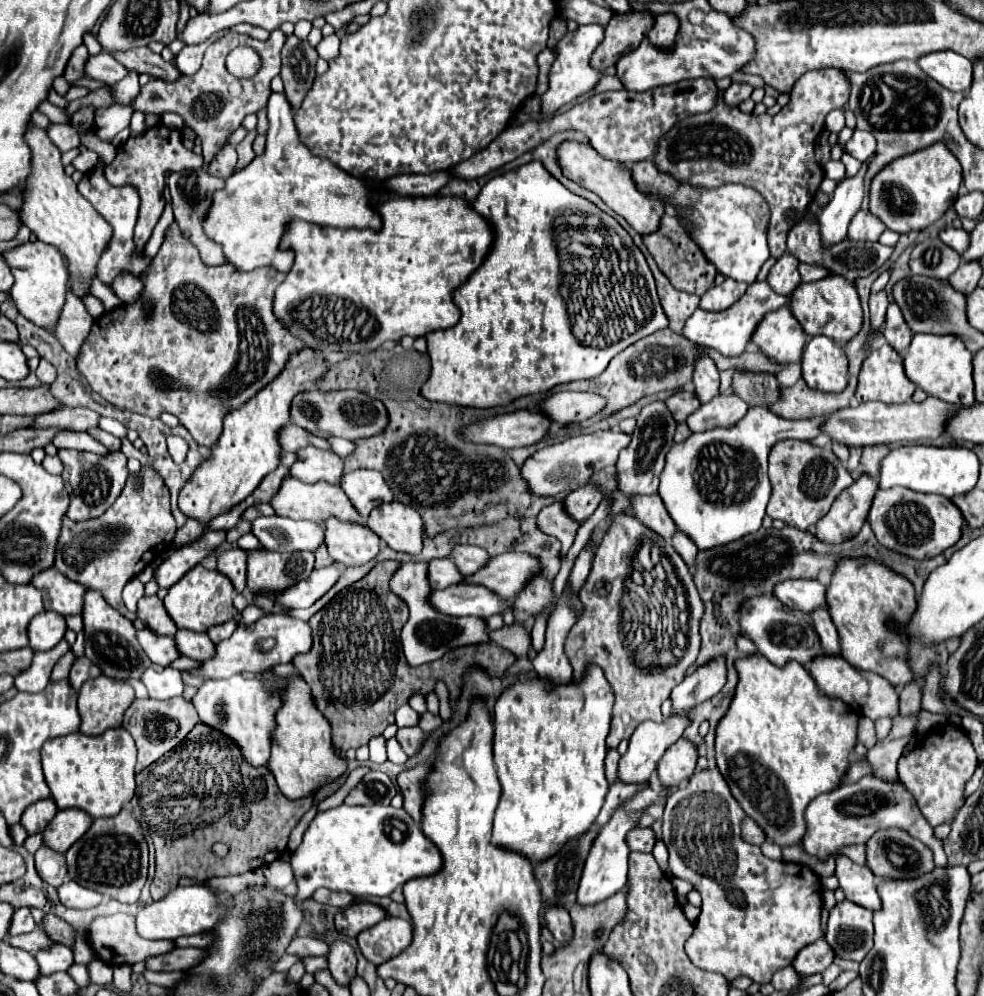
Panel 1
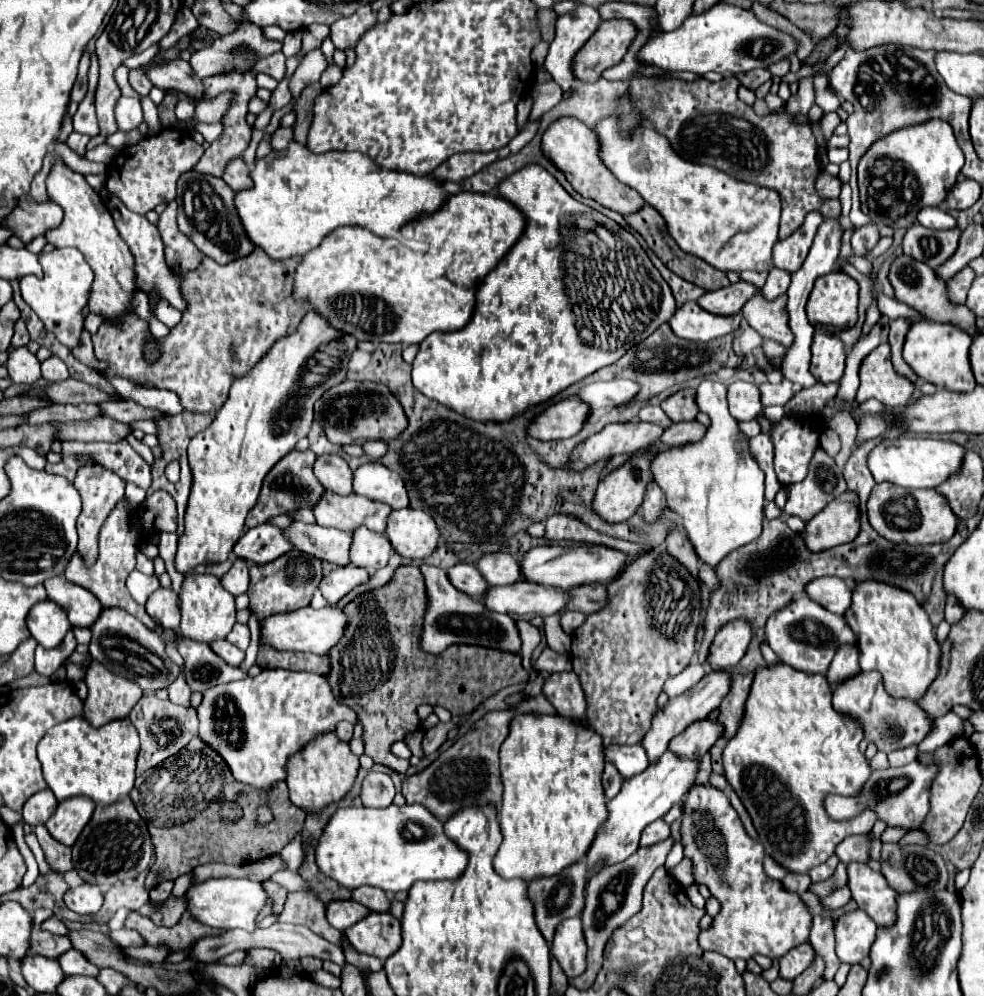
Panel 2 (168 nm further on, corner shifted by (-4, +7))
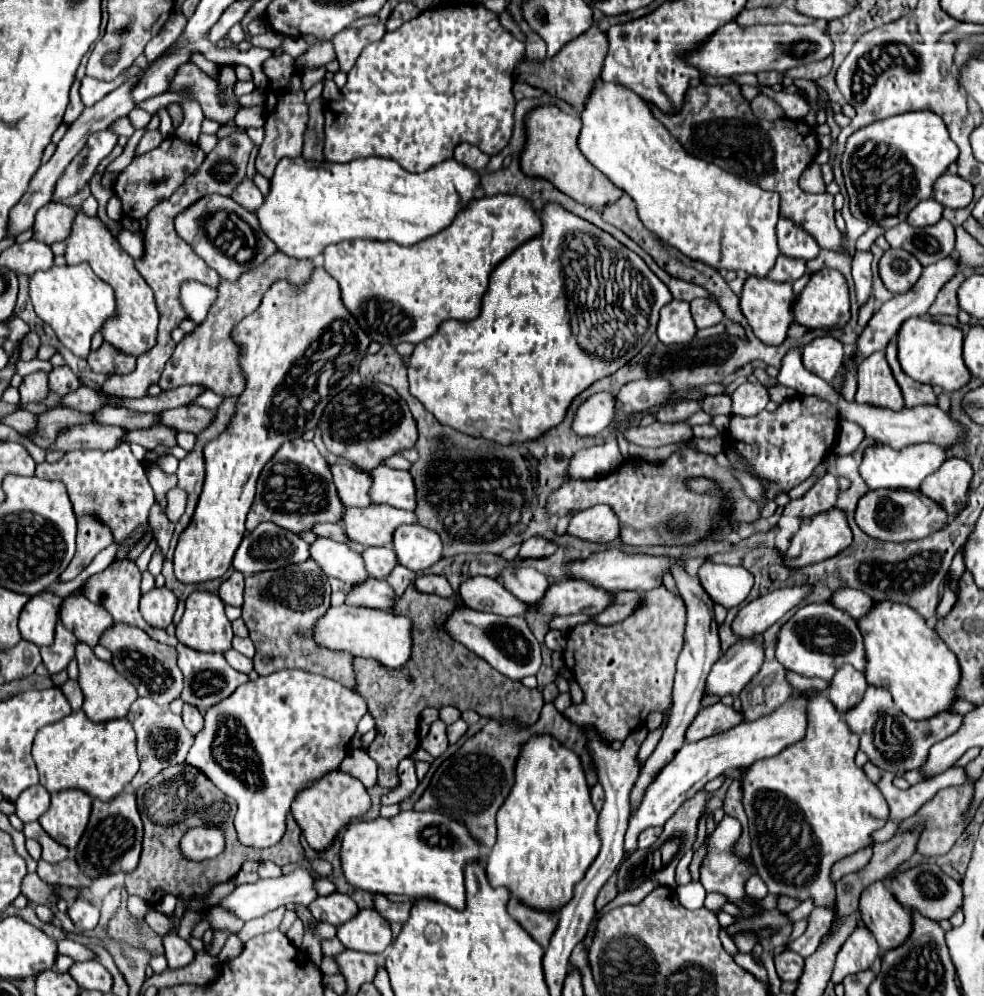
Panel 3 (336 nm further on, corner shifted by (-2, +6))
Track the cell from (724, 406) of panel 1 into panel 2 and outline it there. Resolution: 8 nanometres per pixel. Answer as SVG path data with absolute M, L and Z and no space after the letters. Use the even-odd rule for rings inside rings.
M745 381L731 383L727 387L727 401L729 401L729 413L737 421L751 421L763 411L761 393L753 383Z

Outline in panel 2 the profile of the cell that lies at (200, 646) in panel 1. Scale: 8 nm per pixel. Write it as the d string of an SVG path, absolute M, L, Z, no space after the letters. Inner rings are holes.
M225 639L211 643L211 649L213 649L221 659L225 659L229 665L235 665L235 667L237 667L237 665L241 665L241 663L245 661L245 651L237 649L235 645L227 643Z

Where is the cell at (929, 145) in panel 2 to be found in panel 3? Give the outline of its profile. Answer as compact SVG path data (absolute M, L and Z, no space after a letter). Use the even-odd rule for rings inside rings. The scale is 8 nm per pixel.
M905 112L901 116L891 116L889 120L879 120L877 124L869 124L869 128L861 128L855 132L845 146L845 154L841 156L841 168L845 174L845 186L851 198L851 214L867 224L877 224L881 228L893 228L899 222L905 222L909 212L923 200L933 196L933 184L941 178L947 168L957 160L959 148L949 138L945 122L929 112Z

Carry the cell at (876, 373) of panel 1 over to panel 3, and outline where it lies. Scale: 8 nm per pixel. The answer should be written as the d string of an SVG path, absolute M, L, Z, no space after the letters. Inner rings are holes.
M873 352L857 368L857 402L901 410L905 406L899 384L885 360L885 352Z

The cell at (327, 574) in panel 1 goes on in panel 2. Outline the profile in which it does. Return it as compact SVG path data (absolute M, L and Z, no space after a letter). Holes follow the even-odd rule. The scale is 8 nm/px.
M339 567L333 569L331 573L327 573L319 585L319 591L323 593L323 597L335 605L337 601L341 601L349 591L353 591L357 585L367 583L369 581L369 571L361 569L361 567Z

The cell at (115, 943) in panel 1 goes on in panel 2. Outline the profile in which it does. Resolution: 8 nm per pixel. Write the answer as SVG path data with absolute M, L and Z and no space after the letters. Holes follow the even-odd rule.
M133 911L127 917L125 927L137 929L149 945L155 945L155 947L169 945L173 951L185 949L187 945L195 943L197 939L201 939L205 935L225 933L225 931L215 931L215 927L203 927L203 923L195 923L195 919L191 919L191 915L185 915L185 913L175 927L159 927L149 917L143 917L137 911Z

